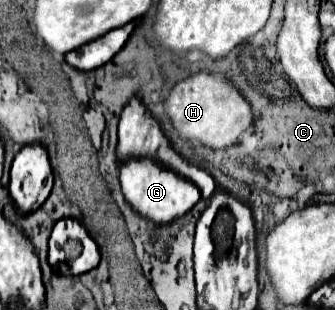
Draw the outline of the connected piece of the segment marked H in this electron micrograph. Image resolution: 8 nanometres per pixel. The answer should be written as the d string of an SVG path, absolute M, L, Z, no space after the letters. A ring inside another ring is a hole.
M199 71L179 81L165 99L165 111L173 119L173 125L181 137L201 141L211 149L223 149L233 145L239 135L253 125L251 105L223 73Z

